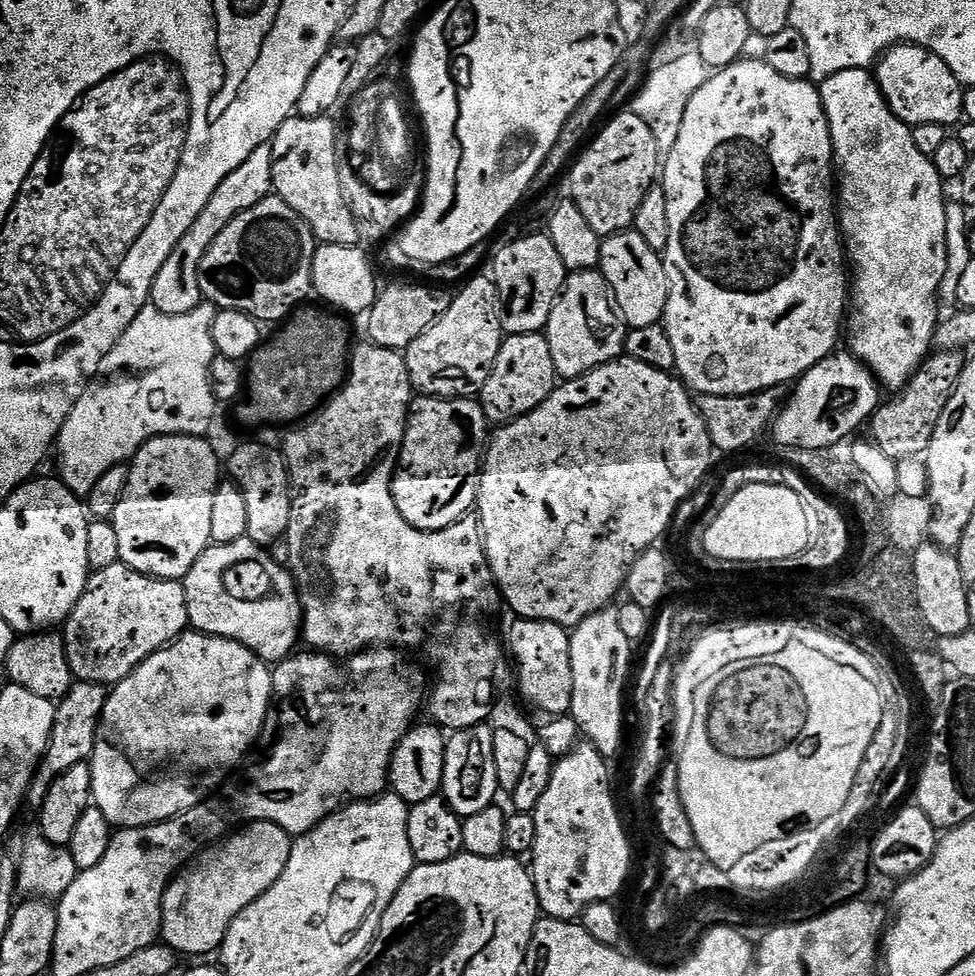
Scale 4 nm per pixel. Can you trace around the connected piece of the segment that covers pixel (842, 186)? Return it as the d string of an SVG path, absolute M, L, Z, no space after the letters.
M869 69L842 70L819 89L828 115L834 164L844 175L838 180L838 219L854 269L854 311L846 320L847 335L852 335L850 351L871 368L885 389L903 390L933 351L941 319L936 295L948 272L946 184L932 158L916 145L912 128L893 114Z

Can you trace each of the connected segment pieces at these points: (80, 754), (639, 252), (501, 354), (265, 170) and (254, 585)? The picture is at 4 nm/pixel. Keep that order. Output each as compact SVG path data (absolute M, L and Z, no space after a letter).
M73 683L72 689L56 704L54 730L50 734L50 742L46 746L46 754L37 768L32 785L26 793L27 807L39 810L44 804L46 794L52 783L70 766L76 766L92 759L92 751L96 745L96 731L102 718L104 704L108 700L109 689L103 684Z
M625 230L623 232L615 232L613 236L603 237L600 245L598 271L604 275L606 282L611 286L612 295L616 298L616 305L620 308L620 315L628 323L629 329L659 324L663 321L666 302L670 294L668 275L664 269L661 253L652 249L650 242L646 242L646 238L642 234L635 230Z
M539 332L508 336L498 350L498 358L492 367L490 378L478 397L484 406L484 417L489 422L516 420L532 412L558 387L558 377L554 366L554 354L550 354L547 335Z
M266 143L260 144L258 150L254 150L254 154L250 154L250 158L242 162L242 166L238 166L238 170L233 170L231 174L226 174L226 178L222 178L218 190L214 190L202 214L194 218L194 226L186 230L186 234L182 234L178 246L174 246L170 258L162 262L162 270L158 270L158 274L152 279L151 307L162 310L162 314L173 316L190 314L190 310L194 310L202 303L198 274L208 246L214 242L214 238L218 238L218 234L222 234L222 230L226 230L226 226L230 226L230 222L238 214L242 214L250 206L258 206L258 202L273 195L273 170L272 146L271 143Z
M242 539L229 544L212 544L194 562L194 566L184 575L183 585L188 607L189 625L197 632L211 636L230 638L246 646L253 654L265 662L279 662L293 655L292 648L302 636L304 611L300 605L300 589L291 571L271 556L267 547L255 544L253 540Z

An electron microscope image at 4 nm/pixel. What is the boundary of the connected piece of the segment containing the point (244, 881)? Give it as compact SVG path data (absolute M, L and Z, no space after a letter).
M253 820L203 849L168 885L160 923L163 943L181 957L204 958L207 952L215 953L230 930L230 922L282 878L293 843L282 826Z

